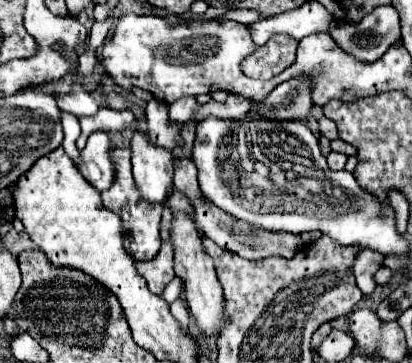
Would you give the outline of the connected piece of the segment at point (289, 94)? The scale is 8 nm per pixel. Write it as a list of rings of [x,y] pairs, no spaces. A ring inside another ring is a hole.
[[[290,79],[278,85],[262,103],[254,103],[252,111],[260,115],[278,115],[270,119],[278,121],[298,121],[310,115],[312,99],[310,99],[310,81],[304,79]]]

